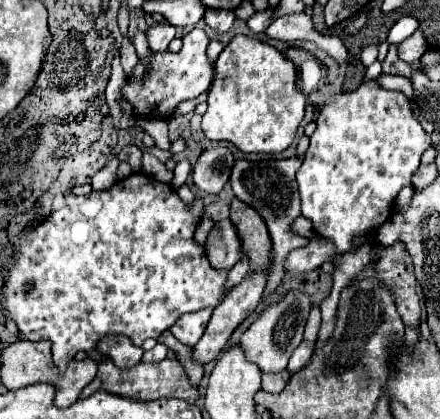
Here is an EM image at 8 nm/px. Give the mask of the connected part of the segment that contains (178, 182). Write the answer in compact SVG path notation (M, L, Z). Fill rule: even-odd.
M182 160L174 169L174 179L172 180L172 187L179 188L186 183L190 172L192 171L191 164L188 160Z

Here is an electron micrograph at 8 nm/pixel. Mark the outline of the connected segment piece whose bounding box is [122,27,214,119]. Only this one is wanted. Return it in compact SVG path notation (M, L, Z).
M194 27L184 35L184 45L180 53L154 53L148 63L138 63L132 77L126 81L122 93L132 103L134 113L150 119L158 119L162 115L172 115L174 107L184 99L196 99L198 95L206 93L214 79L214 65L210 65L206 57L208 37L200 27Z

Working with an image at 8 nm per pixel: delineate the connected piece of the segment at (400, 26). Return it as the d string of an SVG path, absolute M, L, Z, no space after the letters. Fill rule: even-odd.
M400 17L394 25L392 25L392 29L390 29L390 33L388 33L388 43L400 43L400 41L404 41L410 33L414 33L414 29L418 27L418 21L414 19L414 17Z

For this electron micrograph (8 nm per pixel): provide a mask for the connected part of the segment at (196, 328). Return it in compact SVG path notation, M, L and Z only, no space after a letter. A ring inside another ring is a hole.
M204 309L204 311L196 311L196 313L188 313L188 315L182 315L172 327L172 335L182 341L182 343L188 343L188 345L196 345L206 329L206 323L210 319L210 309Z

